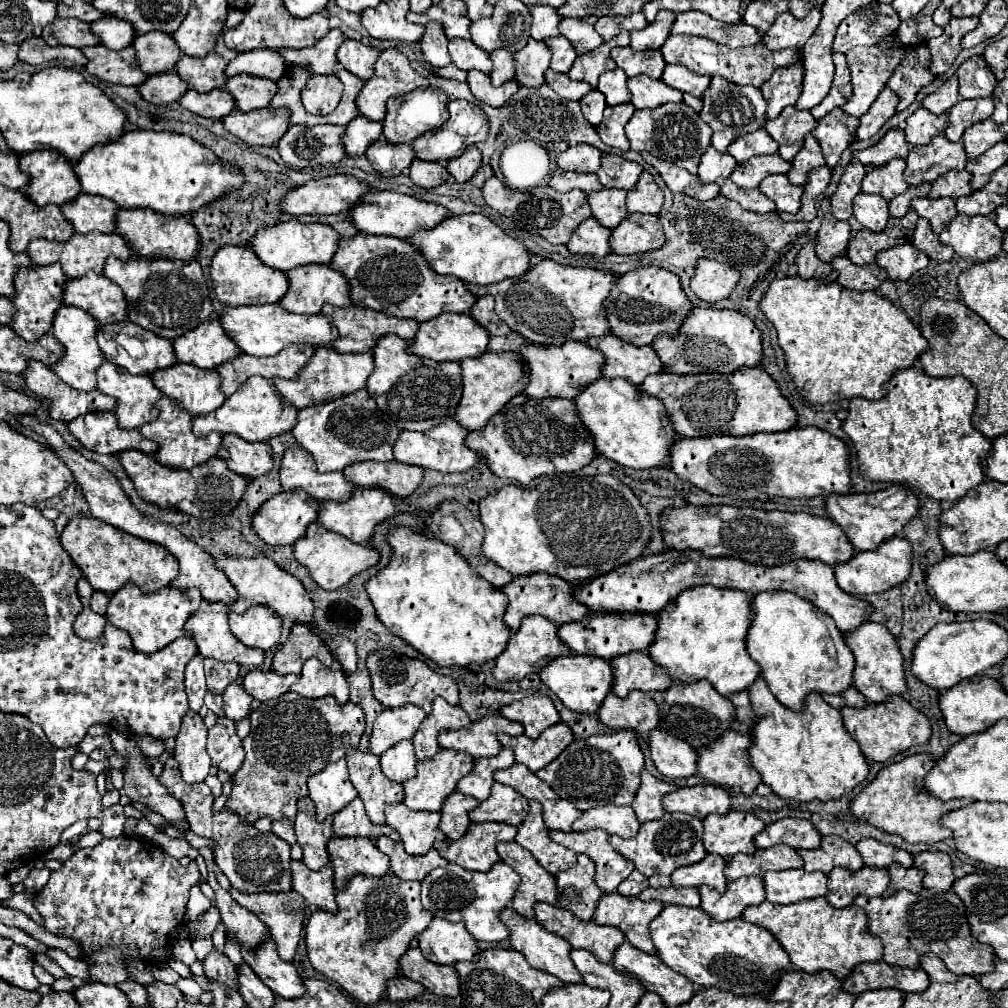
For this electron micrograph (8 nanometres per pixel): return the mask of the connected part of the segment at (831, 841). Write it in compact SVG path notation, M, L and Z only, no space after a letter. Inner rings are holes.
M822 836L822 844L816 850L798 850L800 858L804 860L804 870L806 872L822 872L828 874L832 868L840 866L850 872L860 870L862 858L858 850L842 840L840 836Z

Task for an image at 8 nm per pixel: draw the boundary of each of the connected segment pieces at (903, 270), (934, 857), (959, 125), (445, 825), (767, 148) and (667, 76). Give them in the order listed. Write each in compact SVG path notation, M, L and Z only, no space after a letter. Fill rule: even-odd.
M904 244L878 254L876 264L888 272L888 280L908 280L914 272L928 266L928 256L920 254L912 244Z
M920 852L914 856L914 866L926 872L926 876L922 878L924 888L948 892L952 882L956 880L952 872L952 860L946 852Z
M980 98L980 100L960 100L948 114L950 124L944 132L944 136L950 142L958 142L964 130L976 122L988 120L994 112L994 104L990 98Z
M454 792L446 798L446 802L442 804L442 820L438 824L438 828L452 840L458 840L466 828L470 826L470 820L468 820L468 810L476 808L478 806L478 800L472 798L472 796L466 796L462 792Z
M764 128L750 132L750 134L744 134L744 138L732 142L732 146L728 148L728 154L732 154L738 160L738 164L746 162L752 156L774 154L774 152L778 152L778 146Z
M666 64L662 80L668 86L672 86L672 88L676 88L680 92L694 94L696 98L700 98L704 94L704 90L708 88L708 84L710 84L710 76L694 74L686 66L672 66L672 64Z

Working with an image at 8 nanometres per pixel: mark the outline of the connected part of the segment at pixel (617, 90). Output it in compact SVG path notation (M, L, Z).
M620 68L610 70L610 72L604 72L600 76L598 90L606 96L608 106L618 106L618 104L630 102L630 90L626 86L626 80L628 80L628 76Z

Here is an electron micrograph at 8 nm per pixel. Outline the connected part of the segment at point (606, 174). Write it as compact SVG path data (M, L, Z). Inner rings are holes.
M604 154L602 156L602 166L596 172L600 184L604 188L622 188L622 190L632 190L638 182L638 176L642 174L642 166L636 162L628 162L622 156L616 154Z

